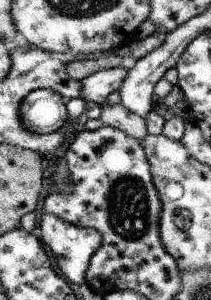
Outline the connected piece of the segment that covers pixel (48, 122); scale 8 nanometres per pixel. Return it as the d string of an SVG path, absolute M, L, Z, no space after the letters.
M52 89L30 91L20 101L20 123L30 133L53 133L67 121L65 100Z

